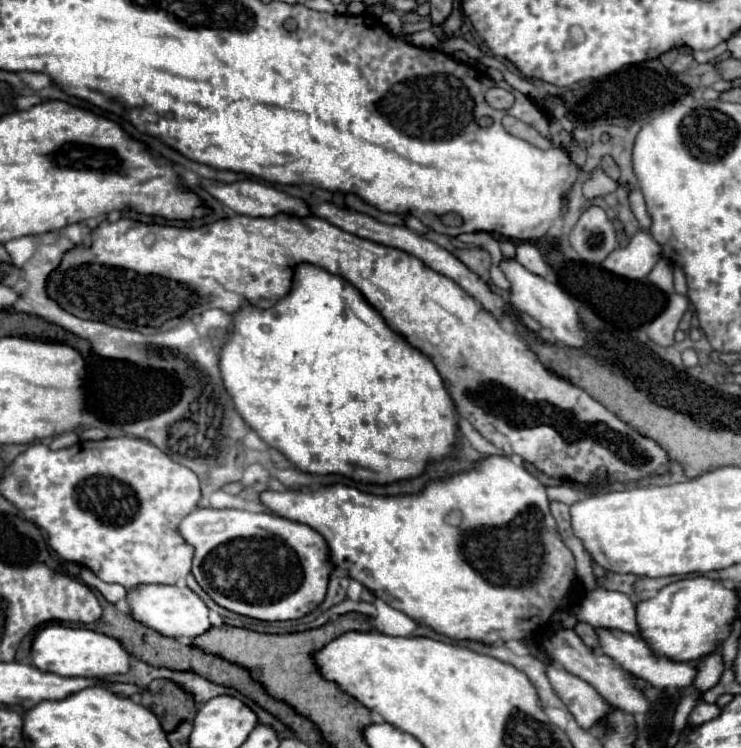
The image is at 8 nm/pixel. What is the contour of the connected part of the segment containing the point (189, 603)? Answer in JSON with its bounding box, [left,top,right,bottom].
[127,584,211,638]

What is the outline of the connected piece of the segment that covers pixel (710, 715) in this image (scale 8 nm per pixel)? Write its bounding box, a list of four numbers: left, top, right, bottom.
[689,700,721,726]

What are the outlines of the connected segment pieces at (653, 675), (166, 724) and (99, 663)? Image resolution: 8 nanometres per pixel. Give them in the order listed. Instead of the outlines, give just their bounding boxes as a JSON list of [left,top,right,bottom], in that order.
[[597,630,697,690],[141,678,197,732],[31,624,129,678]]

